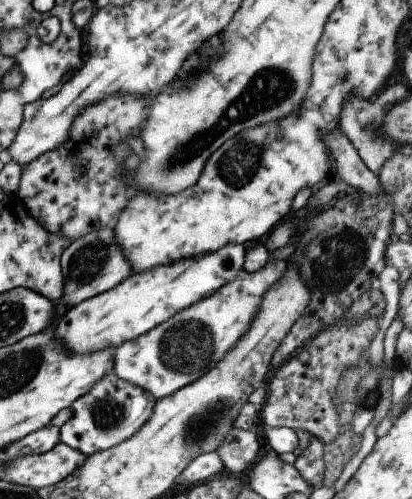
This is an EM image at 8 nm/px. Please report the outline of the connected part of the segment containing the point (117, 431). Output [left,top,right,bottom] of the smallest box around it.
[60,371,155,457]

